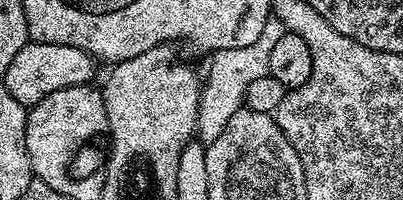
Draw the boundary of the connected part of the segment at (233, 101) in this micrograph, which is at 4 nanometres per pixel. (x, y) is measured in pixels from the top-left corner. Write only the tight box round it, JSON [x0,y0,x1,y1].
[197,18,283,146]

